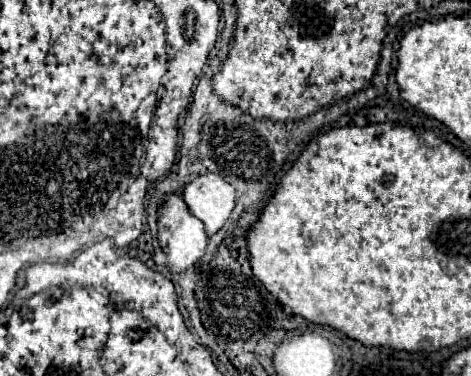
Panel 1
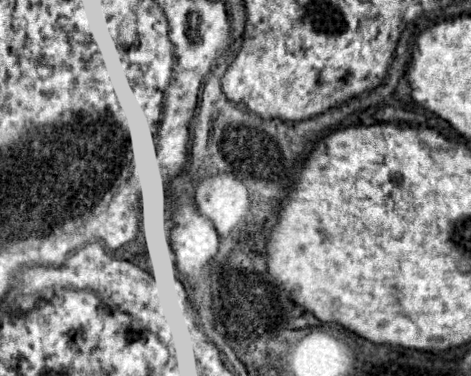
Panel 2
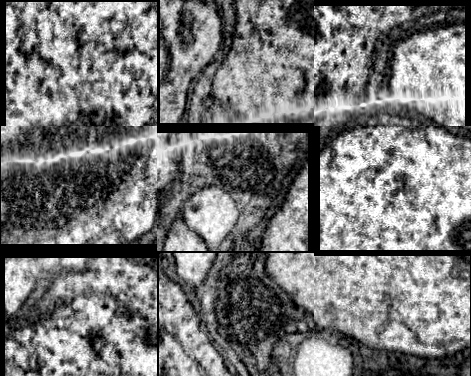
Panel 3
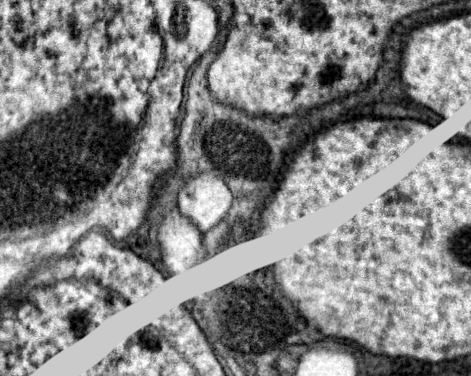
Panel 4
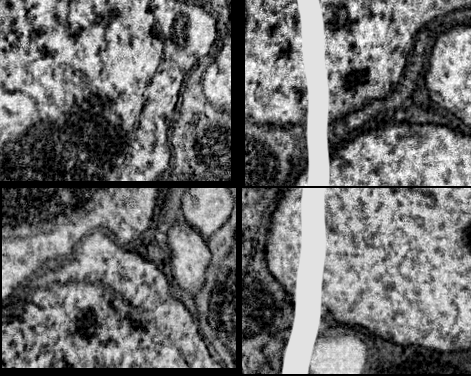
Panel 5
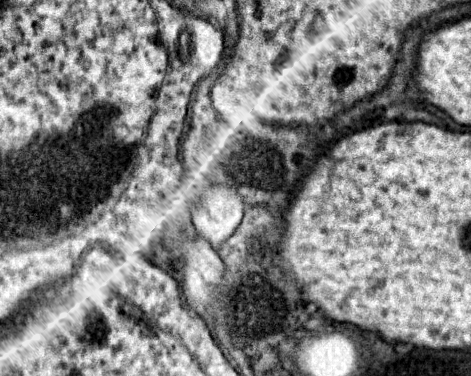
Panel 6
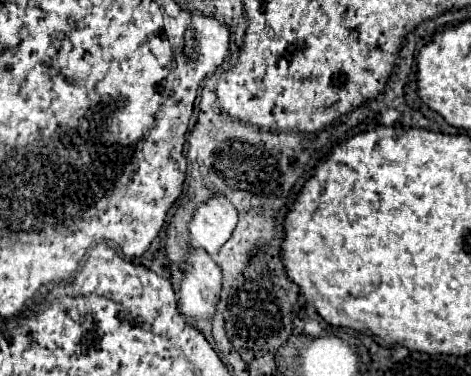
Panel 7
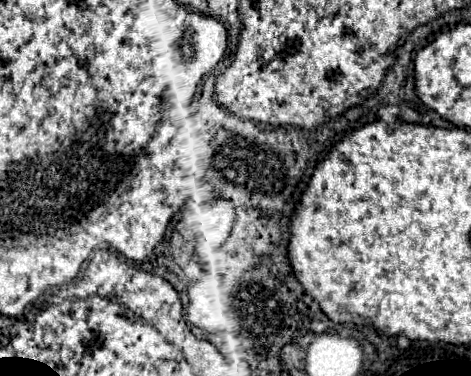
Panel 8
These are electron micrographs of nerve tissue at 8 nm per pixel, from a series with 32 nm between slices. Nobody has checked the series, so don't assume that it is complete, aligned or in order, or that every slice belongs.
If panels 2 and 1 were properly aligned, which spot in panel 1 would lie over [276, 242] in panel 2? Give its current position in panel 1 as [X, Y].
[261, 245]

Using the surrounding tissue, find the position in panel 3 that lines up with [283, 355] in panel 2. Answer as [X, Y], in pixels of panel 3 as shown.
[284, 357]

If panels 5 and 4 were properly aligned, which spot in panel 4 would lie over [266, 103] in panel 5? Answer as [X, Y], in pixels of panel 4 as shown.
[260, 97]

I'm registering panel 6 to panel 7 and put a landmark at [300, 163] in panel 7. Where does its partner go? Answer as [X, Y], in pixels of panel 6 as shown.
[305, 159]

